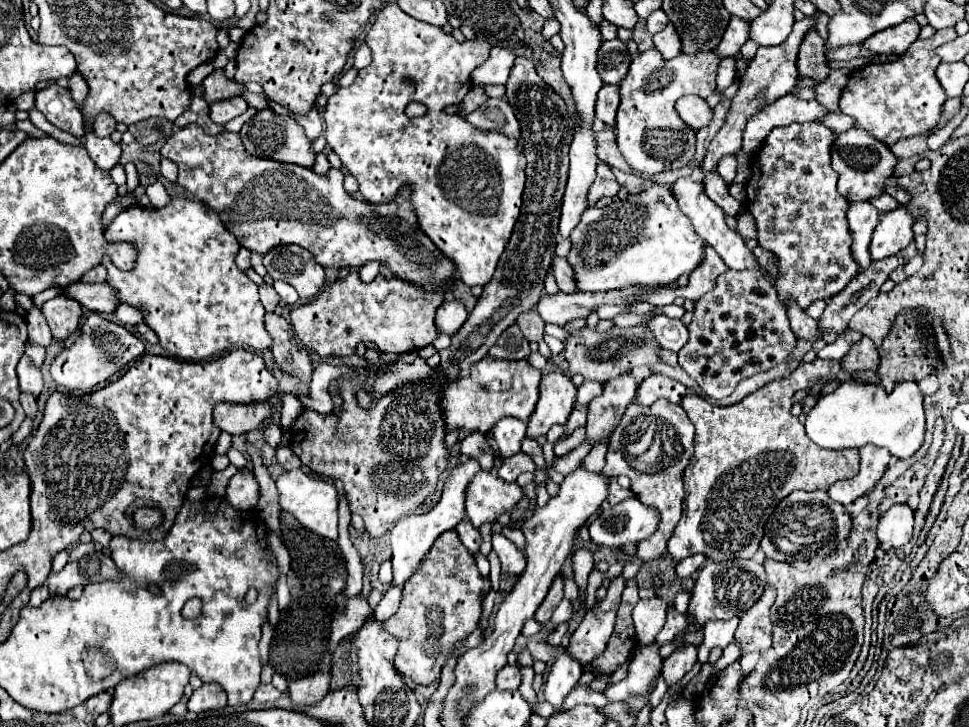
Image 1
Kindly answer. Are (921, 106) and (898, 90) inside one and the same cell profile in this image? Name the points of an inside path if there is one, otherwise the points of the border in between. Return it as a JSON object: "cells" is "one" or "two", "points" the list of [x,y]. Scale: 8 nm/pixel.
{"cells":"one","points":[[910,99]]}

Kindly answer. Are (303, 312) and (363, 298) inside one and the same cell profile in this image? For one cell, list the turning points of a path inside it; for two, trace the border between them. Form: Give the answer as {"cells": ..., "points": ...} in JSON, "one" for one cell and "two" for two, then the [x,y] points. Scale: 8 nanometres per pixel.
{"cells":"one","points":[[325,305]]}

